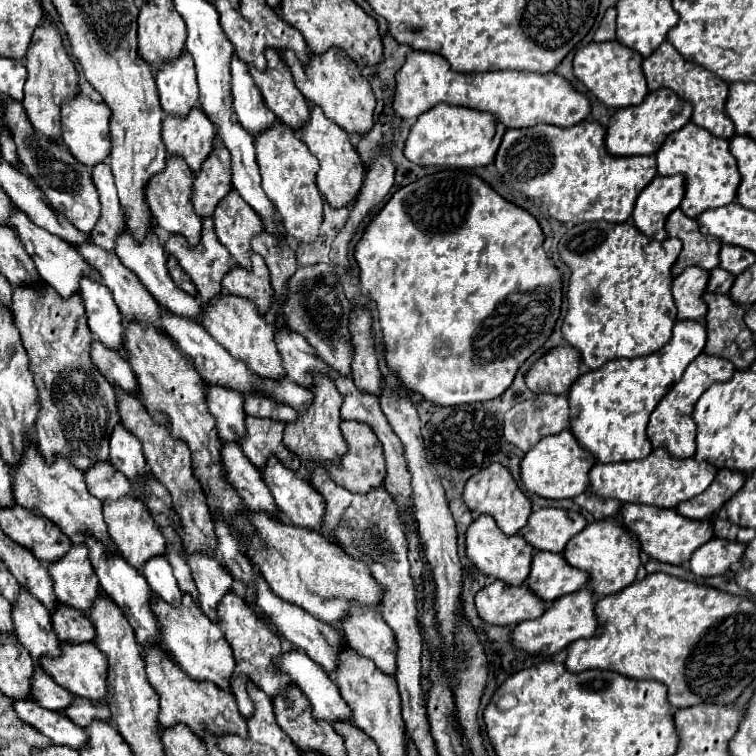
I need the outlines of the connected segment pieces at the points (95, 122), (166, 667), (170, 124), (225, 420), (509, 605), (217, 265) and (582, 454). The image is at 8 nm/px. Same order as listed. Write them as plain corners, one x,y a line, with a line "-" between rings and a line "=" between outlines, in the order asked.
76,95
74,101
62,105
62,143
84,165
98,165
110,155
110,107
104,103
92,103
86,95
=
150,647
144,651
146,661
146,675
154,691
160,695
160,723
162,727
174,727
178,723
184,723
192,727
192,731
204,739
204,731
210,731
216,737
222,737
226,733
246,737
248,725
246,719
242,719
236,699
232,693
222,691
210,681
194,681
188,677
176,661
172,661
162,649
=
192,109
186,119
168,117
162,123
162,139
168,155
182,157
188,167
198,173
206,157
212,153
214,125
204,111
=
208,385
206,397
210,413
216,417
216,425
222,433
222,439
238,443
246,435
244,397
218,385
=
496,579
476,595
476,609
480,617
492,625
512,625
526,619
536,619
546,605
526,585
514,587
=
210,217
204,219
202,239
200,239
200,243
198,243
196,247
188,245
184,237
174,235
172,239
168,239
168,243
166,243
164,249
166,249
168,253
172,253
172,255
178,259
180,267
190,275
192,283
194,283
196,289
198,289
198,297
200,297
204,303
206,303
206,301
212,301
214,297
218,297
218,295
222,293
222,277
230,271
230,267
232,267
232,257
230,257
228,249
218,241
218,237
216,237
216,233
214,233
214,223
212,223
=
566,429
558,435
542,439
534,449
530,449
522,461
522,481
530,493
536,493
546,499
572,499
584,493
590,485
588,473
594,465
590,451
578,445
578,439

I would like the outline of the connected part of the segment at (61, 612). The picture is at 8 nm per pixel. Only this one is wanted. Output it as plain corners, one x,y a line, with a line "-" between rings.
58,605
58,609
52,613
52,623
60,641
66,641
72,645
90,643
96,637
94,625
90,623
90,619
66,605

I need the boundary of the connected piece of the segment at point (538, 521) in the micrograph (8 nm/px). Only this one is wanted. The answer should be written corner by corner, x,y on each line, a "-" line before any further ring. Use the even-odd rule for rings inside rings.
540,509
534,511
528,519
528,525
520,531
520,535
536,549
562,553
566,543
580,533
586,525
586,519
576,511
566,509

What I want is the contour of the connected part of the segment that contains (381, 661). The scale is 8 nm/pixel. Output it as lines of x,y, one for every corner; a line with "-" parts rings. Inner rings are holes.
352,605
352,613
342,621
342,629
354,653
372,659
382,673
394,675
398,645
394,631
386,625
378,609

